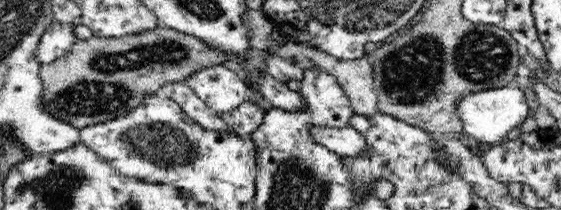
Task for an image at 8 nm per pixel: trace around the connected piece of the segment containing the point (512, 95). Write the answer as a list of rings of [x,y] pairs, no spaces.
[[[514,84],[507,87],[487,89],[487,91],[471,93],[471,96],[463,97],[457,107],[459,118],[463,122],[463,131],[479,143],[501,143],[509,131],[520,127],[529,115],[529,105],[525,98],[525,92]]]

